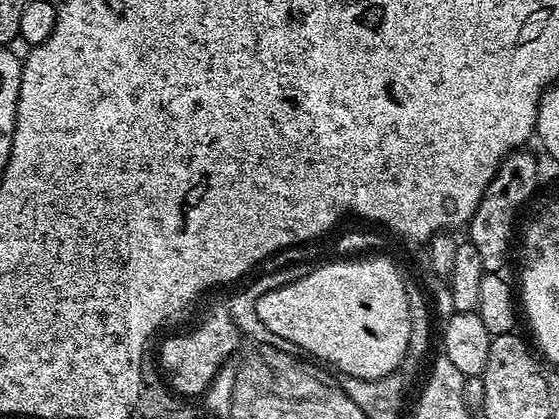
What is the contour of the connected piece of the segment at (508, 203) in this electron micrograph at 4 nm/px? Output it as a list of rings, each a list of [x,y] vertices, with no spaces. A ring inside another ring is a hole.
[[[520,148],[504,158],[493,180],[489,180],[489,188],[485,188],[481,204],[477,204],[471,217],[469,240],[481,256],[484,271],[499,272],[504,269],[503,261],[506,260],[507,249],[511,246],[511,229],[515,226],[515,217],[518,216],[519,209],[530,200],[531,193],[539,182],[539,166],[529,151],[530,149]]]

